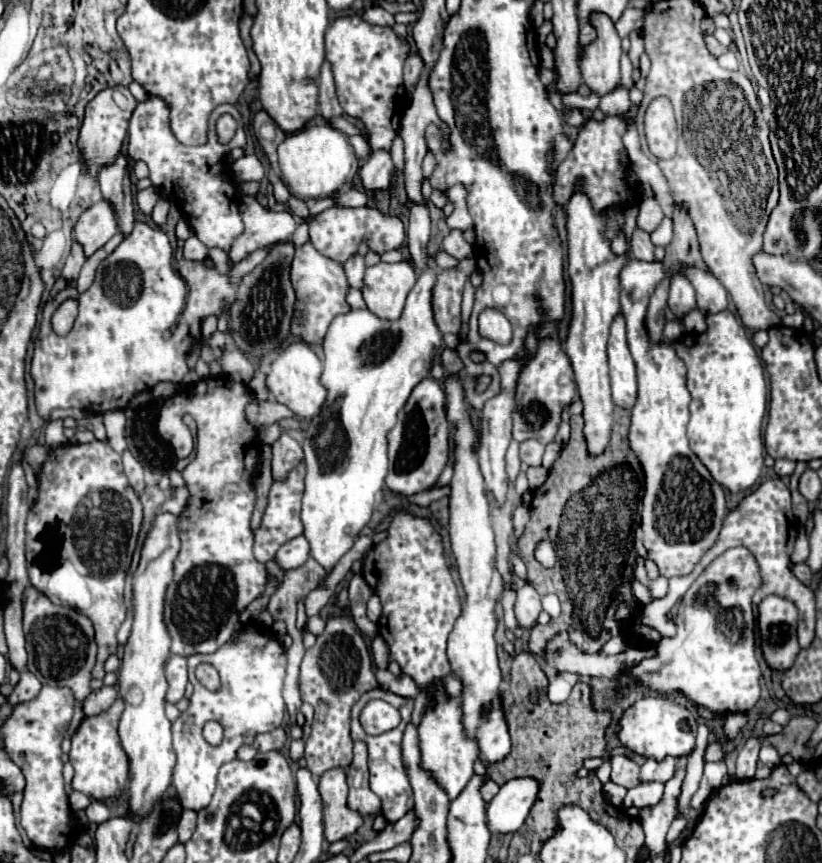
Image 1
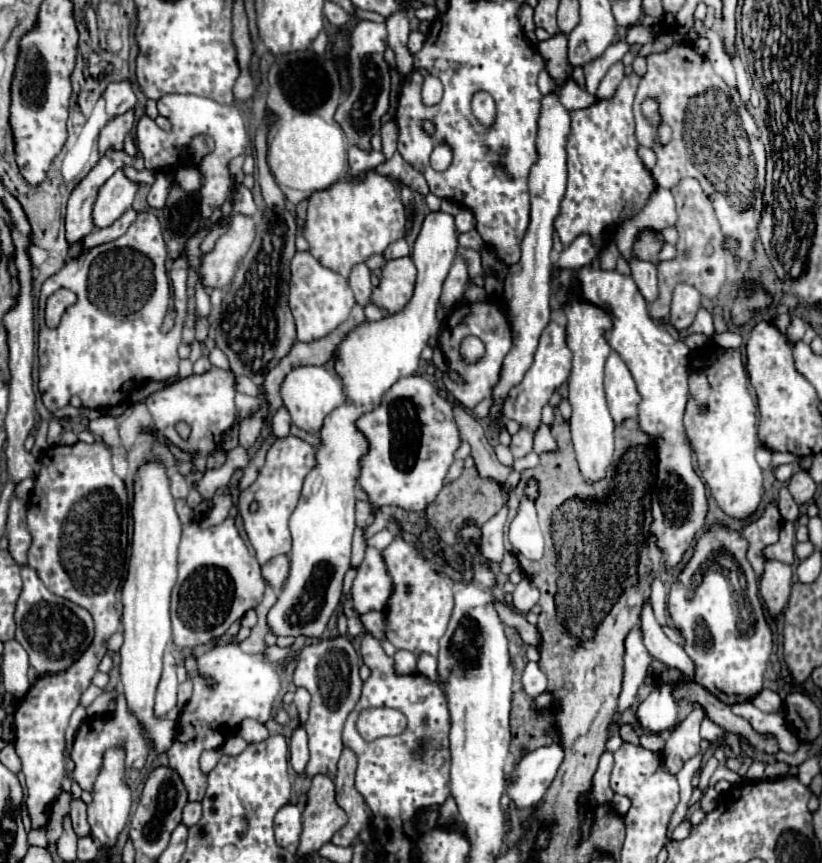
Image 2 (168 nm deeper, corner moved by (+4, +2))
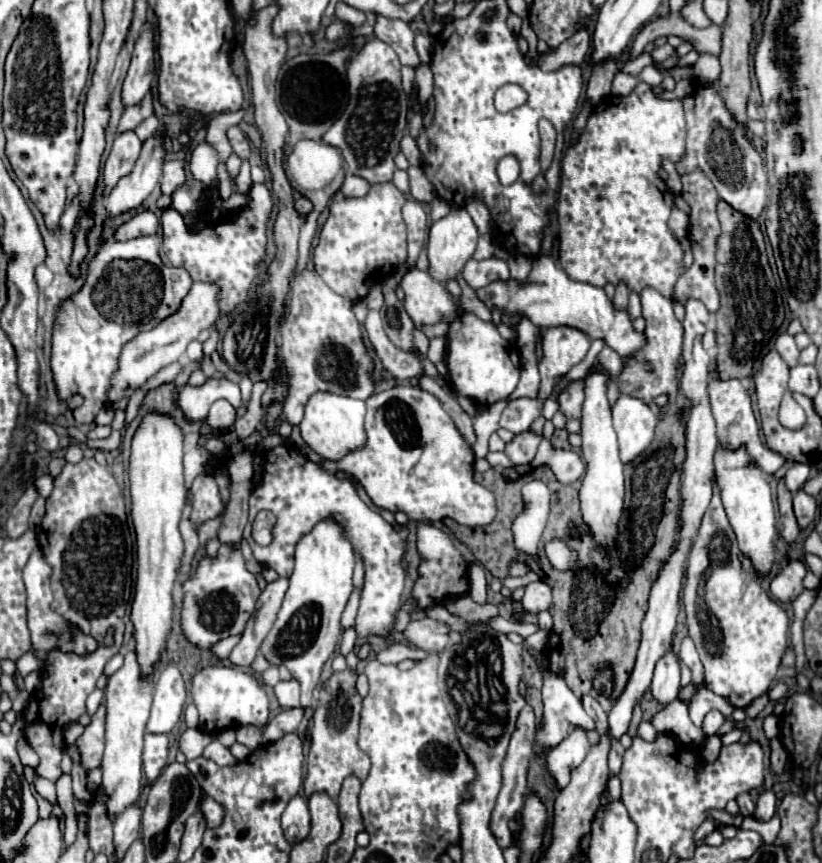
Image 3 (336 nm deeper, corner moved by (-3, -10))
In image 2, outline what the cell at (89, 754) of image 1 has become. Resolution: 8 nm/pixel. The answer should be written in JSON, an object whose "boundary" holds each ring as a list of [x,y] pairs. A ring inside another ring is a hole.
{"boundary":[[[124,695],[118,697],[118,709],[116,709],[114,715],[88,717],[76,733],[76,741],[74,741],[74,747],[72,747],[72,759],[76,763],[74,779],[80,783],[82,789],[92,791],[98,769],[102,765],[102,755],[108,747],[114,747],[114,745],[124,745],[126,747],[126,765],[128,767],[142,769],[146,765],[148,751],[150,751],[150,741],[146,741],[146,733],[142,733],[142,725],[138,725],[138,719],[134,717],[134,713],[130,713]]]}

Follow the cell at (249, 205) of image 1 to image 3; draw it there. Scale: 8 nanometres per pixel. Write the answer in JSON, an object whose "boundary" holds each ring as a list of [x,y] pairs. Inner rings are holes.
{"boundary":[[[193,283],[191,291],[181,303],[181,309],[173,315],[161,321],[157,329],[151,329],[149,333],[139,333],[129,345],[125,345],[125,353],[121,353],[121,365],[117,371],[117,377],[113,377],[113,389],[109,391],[109,401],[113,409],[125,409],[127,399],[131,393],[143,385],[151,375],[155,375],[161,367],[173,363],[179,359],[181,353],[185,353],[187,345],[197,339],[201,329],[209,329],[217,317],[219,317],[219,291],[221,287],[217,283]]]}

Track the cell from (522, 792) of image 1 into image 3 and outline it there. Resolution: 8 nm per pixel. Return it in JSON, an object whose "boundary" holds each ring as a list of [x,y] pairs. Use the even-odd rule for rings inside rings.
{"boundary":[[[575,729],[561,745],[551,749],[545,757],[547,761],[547,775],[555,781],[555,787],[561,791],[567,787],[571,771],[579,767],[589,753],[589,741],[583,729]]]}

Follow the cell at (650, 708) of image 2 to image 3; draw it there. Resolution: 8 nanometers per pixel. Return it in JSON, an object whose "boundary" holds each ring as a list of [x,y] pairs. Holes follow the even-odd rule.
{"boundary":[[[669,651],[657,663],[653,683],[651,683],[651,693],[655,701],[659,701],[663,707],[677,699],[679,695],[679,657],[673,651]]]}

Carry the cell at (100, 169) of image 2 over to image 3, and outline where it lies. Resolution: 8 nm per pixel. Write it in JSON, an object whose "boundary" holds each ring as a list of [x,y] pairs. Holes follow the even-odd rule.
{"boundary":[[[127,131],[127,133],[121,133],[115,137],[113,149],[103,167],[105,197],[113,191],[113,187],[117,185],[117,181],[121,177],[125,177],[133,171],[135,161],[139,159],[139,151],[141,151],[141,141],[137,139],[137,135],[133,131]]]}

